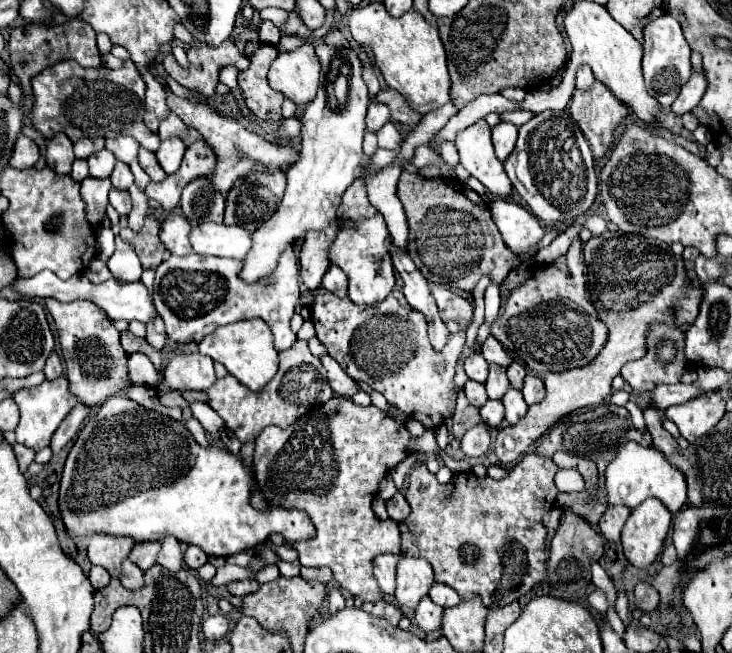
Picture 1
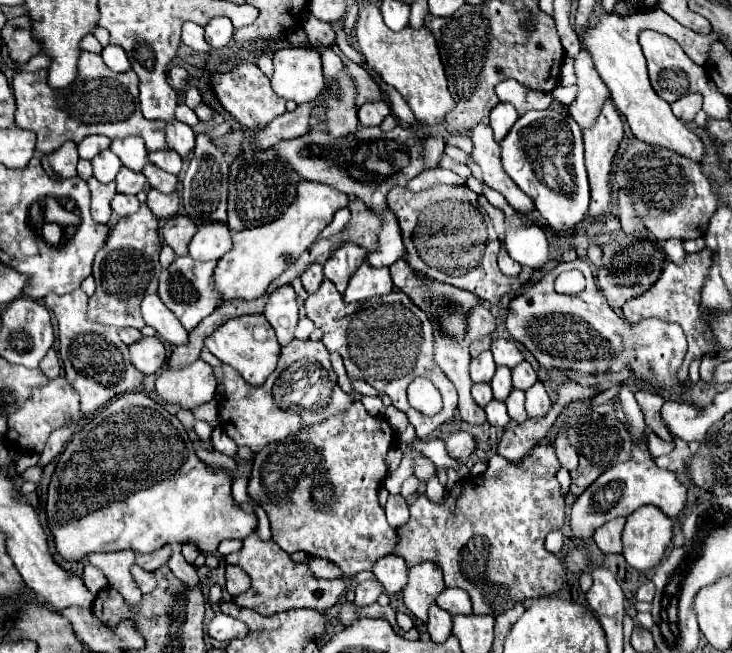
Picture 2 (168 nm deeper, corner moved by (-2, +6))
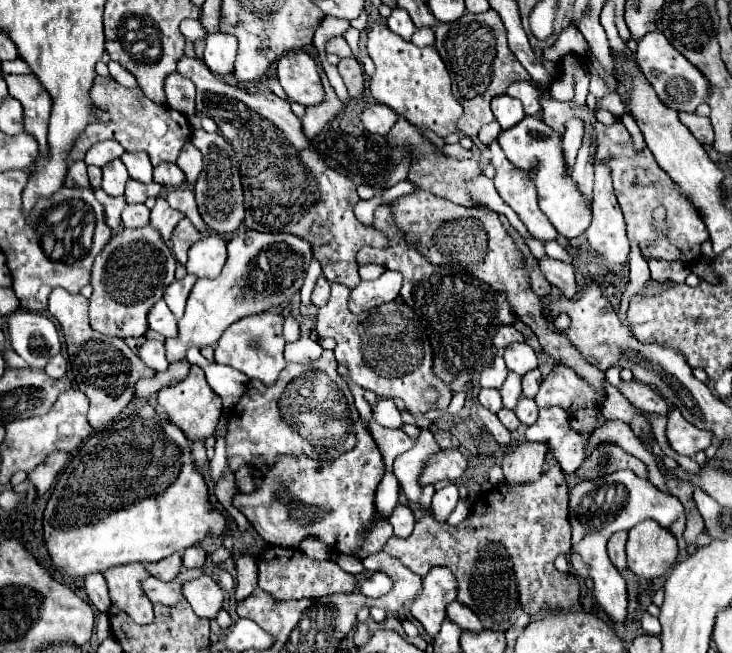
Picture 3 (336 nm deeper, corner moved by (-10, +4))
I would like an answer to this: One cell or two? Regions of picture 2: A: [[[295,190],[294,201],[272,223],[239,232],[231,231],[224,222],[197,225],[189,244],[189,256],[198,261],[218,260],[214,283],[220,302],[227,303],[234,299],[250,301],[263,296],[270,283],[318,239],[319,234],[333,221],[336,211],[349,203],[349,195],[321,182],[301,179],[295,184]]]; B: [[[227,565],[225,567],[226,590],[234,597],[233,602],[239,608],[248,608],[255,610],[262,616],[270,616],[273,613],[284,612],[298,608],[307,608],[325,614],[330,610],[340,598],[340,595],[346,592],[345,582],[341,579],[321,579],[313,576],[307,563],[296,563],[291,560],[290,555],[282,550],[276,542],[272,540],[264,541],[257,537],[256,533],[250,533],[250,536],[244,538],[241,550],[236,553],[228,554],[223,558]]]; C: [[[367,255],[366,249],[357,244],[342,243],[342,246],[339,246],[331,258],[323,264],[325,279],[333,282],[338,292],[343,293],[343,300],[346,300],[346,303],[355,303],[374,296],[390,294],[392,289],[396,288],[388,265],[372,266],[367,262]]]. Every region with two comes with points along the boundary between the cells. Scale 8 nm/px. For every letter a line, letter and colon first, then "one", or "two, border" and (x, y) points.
A: two, border (233, 231), (232, 246), (219, 261)
B: two, border (227, 564), (238, 565), (250, 578), (247, 590), (234, 597)
C: two, border (366, 257), (362, 259), (349, 277), (343, 293)

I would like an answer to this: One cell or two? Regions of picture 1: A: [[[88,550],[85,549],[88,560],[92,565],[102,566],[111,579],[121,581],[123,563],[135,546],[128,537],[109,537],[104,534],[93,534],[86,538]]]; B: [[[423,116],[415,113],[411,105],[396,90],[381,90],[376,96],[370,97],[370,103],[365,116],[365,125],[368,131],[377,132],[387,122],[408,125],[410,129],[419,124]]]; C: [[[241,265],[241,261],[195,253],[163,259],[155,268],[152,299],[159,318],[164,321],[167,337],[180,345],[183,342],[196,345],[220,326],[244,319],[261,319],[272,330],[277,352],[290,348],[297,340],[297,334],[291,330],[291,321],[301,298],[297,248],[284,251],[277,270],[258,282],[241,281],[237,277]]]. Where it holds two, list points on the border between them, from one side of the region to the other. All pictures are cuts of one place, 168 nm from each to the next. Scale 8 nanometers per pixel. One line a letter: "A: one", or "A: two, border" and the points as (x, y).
A: one
B: two, border (370, 102), (373, 100), (383, 103), (389, 109), (391, 120)
C: one

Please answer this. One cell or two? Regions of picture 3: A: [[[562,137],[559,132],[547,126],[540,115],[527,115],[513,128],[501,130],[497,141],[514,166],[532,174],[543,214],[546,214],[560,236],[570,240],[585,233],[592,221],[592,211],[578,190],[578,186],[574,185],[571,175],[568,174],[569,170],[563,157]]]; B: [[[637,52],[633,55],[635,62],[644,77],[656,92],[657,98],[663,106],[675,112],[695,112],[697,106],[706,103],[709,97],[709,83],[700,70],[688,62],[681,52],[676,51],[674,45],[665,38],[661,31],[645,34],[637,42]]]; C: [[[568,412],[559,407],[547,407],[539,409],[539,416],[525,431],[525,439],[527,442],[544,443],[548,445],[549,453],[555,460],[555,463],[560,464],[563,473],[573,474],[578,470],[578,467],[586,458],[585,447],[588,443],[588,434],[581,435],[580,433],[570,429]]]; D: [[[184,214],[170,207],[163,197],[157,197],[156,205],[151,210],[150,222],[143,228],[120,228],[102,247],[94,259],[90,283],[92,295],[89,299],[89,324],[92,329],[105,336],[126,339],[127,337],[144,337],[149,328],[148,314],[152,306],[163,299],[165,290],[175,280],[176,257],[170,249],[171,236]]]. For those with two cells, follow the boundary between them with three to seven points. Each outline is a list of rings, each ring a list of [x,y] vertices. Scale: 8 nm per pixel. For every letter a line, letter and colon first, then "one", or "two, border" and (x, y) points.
A: one
B: one
C: one
D: two, border (149, 222), (163, 240), (169, 244)

